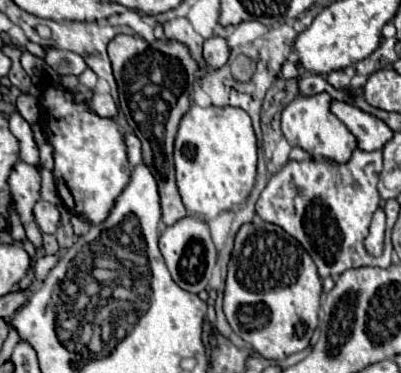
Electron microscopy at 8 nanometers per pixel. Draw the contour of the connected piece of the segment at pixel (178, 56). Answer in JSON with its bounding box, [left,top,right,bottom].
[107,34,199,226]

